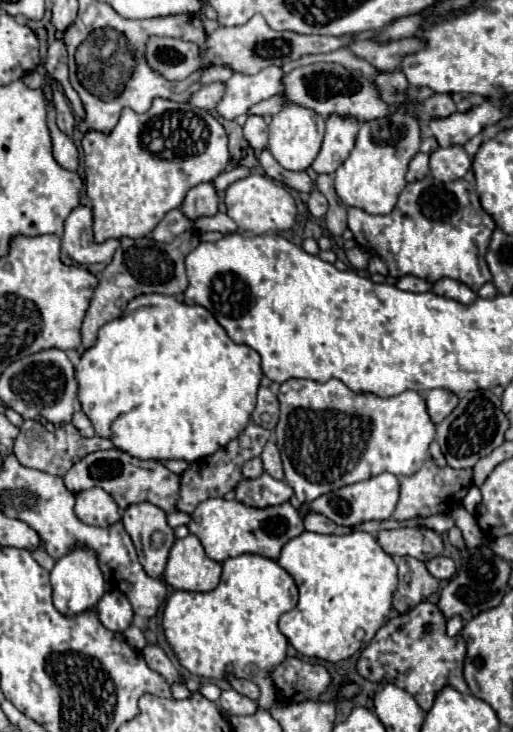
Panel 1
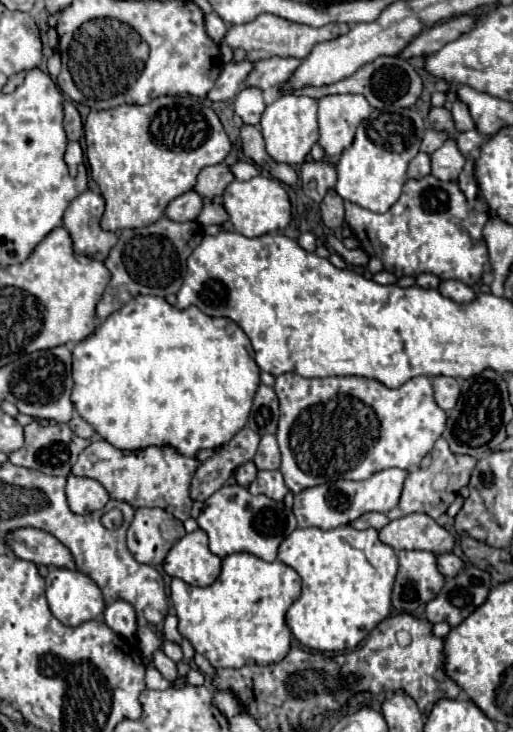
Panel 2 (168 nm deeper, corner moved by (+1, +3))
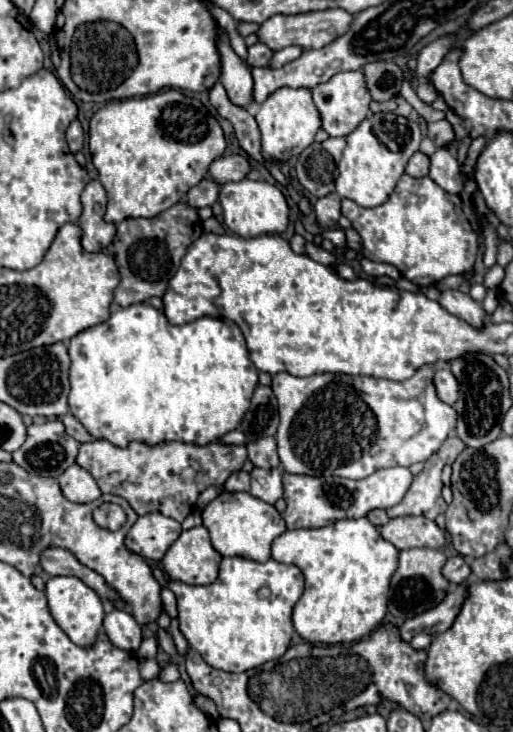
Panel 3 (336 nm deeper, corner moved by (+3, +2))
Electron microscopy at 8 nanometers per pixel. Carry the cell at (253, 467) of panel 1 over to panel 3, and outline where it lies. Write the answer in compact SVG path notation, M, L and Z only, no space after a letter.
M239 470L239 472L233 472L225 484L223 484L223 490L225 492L249 492L249 474Z

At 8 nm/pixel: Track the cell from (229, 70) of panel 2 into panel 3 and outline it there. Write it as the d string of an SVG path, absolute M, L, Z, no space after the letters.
M257 42L253 46L249 46L249 58L247 58L247 64L249 66L267 66L269 64L269 58L273 56L275 52L265 46L263 42Z

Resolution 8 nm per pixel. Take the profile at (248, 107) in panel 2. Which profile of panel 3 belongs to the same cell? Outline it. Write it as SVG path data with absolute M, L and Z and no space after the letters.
M221 30L219 40L219 54L221 54L221 84L227 90L227 96L233 104L247 108L253 96L253 78L249 66L233 52L229 46L227 32Z

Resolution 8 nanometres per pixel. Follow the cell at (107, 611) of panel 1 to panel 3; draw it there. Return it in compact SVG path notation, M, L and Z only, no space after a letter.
M111 610L103 620L105 632L113 646L121 646L121 650L129 650L131 654L139 650L143 636L141 626L135 622L135 618L125 610Z

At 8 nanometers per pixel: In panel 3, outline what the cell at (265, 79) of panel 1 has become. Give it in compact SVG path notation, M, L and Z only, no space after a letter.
M287 46L287 48L279 50L279 52L275 52L275 56L271 58L269 66L271 66L271 68L281 68L281 66L285 66L287 62L291 62L291 60L299 58L299 56L301 56L301 52L303 52L303 48L301 48L301 46Z

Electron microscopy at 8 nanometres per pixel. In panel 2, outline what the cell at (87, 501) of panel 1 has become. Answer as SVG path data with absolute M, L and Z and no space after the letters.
M67 477L67 501L73 513L93 513L107 505L109 493L105 487L89 477Z

